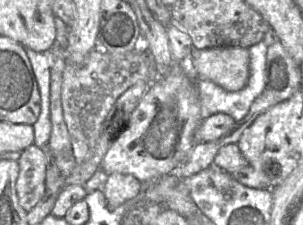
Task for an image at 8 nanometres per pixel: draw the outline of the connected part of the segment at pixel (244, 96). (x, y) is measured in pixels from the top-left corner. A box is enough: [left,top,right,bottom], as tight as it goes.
[195,40,267,122]

